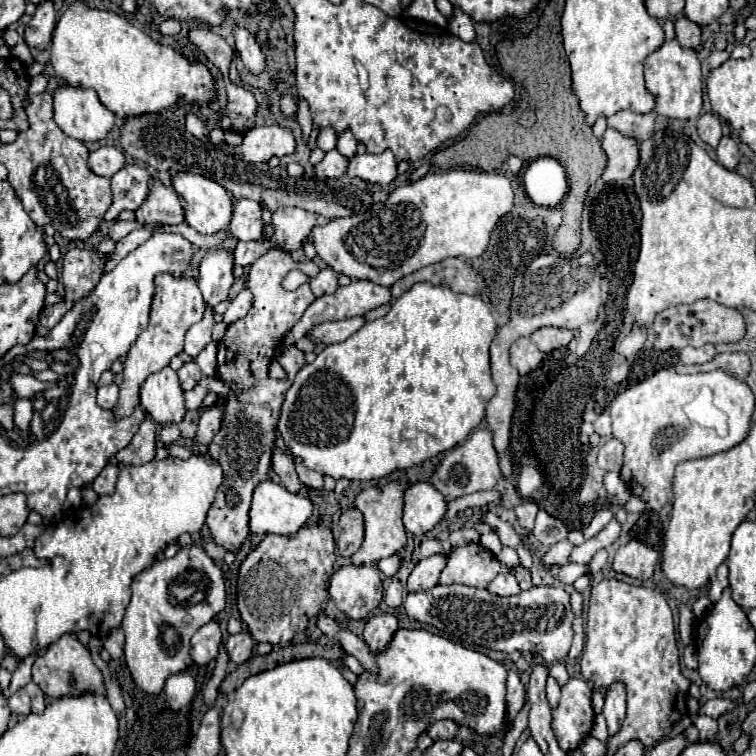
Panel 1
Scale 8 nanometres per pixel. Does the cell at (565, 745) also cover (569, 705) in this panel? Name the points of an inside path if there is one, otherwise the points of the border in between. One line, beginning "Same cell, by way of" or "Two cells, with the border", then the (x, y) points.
Same cell, by way of (564, 743), (571, 715)

